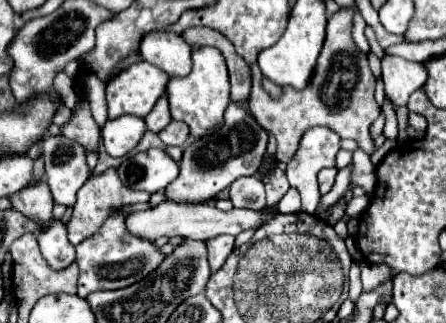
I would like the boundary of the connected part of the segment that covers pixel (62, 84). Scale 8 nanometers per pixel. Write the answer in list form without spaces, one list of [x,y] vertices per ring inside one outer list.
[[[58,73],[56,79],[54,79],[54,87],[56,91],[60,91],[64,95],[64,101],[66,101],[66,107],[70,111],[74,111],[78,101],[80,101],[80,95],[76,93],[76,85],[74,85],[74,79],[70,79],[66,73]]]

